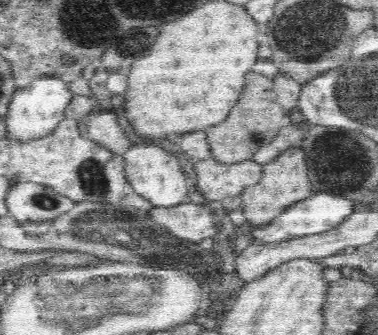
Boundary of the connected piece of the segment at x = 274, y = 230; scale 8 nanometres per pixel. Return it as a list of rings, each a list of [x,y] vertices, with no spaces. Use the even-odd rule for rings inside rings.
[[[316,192],[305,200],[290,206],[283,214],[280,214],[267,225],[251,228],[251,236],[254,238],[253,244],[276,244],[276,242],[292,240],[292,238],[320,234],[334,228],[358,207],[354,201],[346,198],[336,197],[328,192]]]

